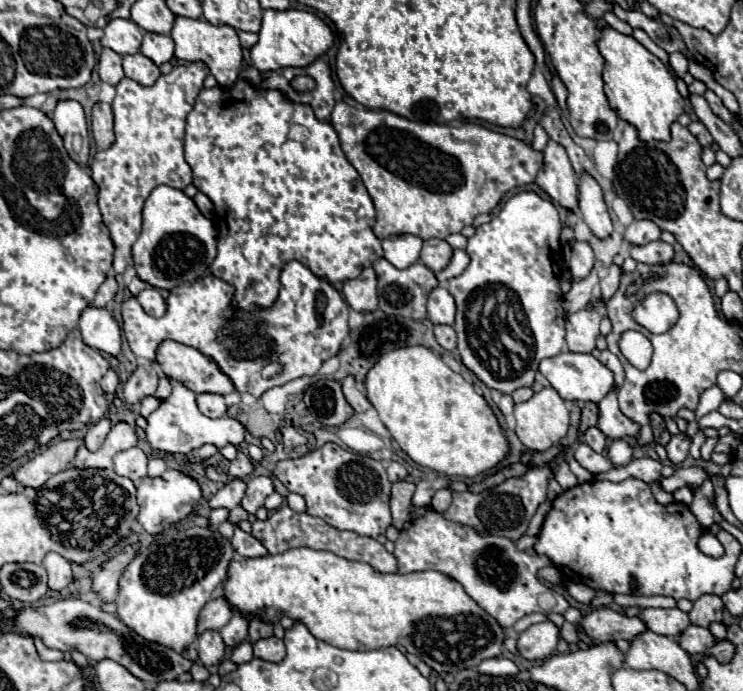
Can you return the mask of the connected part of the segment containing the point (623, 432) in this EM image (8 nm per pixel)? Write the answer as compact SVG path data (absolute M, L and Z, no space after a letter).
M612 389L600 403L600 419L598 419L598 429L608 437L608 439L624 439L624 437L636 437L638 435L638 425L630 421L620 409L616 401L616 391Z

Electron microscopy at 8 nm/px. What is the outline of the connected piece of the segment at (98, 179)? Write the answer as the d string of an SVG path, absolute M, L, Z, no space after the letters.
M186 63L178 65L172 69L170 75L160 75L158 81L152 87L142 87L136 81L124 77L116 85L116 97L112 101L114 109L114 133L116 141L110 149L98 151L92 165L90 173L94 183L98 185L98 205L100 213L104 217L104 225L110 231L110 237L114 241L114 271L122 273L128 265L132 245L136 237L140 235L140 225L142 225L142 205L150 191L156 185L168 185L176 189L184 189L186 185L192 183L192 169L184 161L184 125L186 125L186 115L192 111L194 101L198 93L204 87L204 79L208 75L208 67L204 63Z

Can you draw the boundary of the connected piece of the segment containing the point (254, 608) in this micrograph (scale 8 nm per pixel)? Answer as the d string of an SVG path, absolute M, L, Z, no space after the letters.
M300 547L288 549L280 555L230 561L222 589L224 599L232 605L232 609L236 609L236 613L240 613L248 621L252 621L252 617L260 617L262 621L274 625L282 617L292 617L294 621L304 623L316 639L354 651L404 645L408 653L418 655L430 669L440 675L472 669L480 661L498 657L502 653L504 629L466 595L460 583L438 571L420 571L406 575L378 573L366 563L348 561L328 551Z

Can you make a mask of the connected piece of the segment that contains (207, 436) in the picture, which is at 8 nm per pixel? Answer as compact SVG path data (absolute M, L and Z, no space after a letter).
M174 383L170 397L164 399L160 407L146 421L148 421L148 427L144 431L150 447L166 453L190 453L192 449L202 447L204 443L210 443L218 449L226 445L238 447L244 441L244 433L246 433L244 425L240 425L232 417L218 417L218 419L204 417L196 405L196 393L188 391L184 385L178 385L178 383Z

